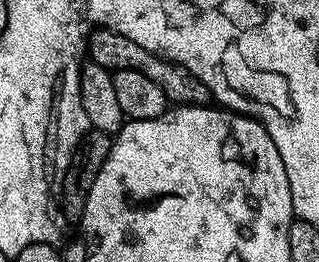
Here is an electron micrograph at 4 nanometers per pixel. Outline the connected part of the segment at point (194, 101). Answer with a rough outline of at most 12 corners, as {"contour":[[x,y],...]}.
{"contour":[[106,27],[86,55],[113,73],[137,71],[173,104],[204,105],[206,85],[182,65]]}

